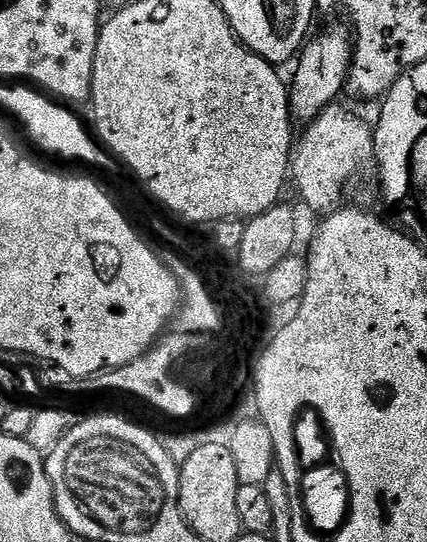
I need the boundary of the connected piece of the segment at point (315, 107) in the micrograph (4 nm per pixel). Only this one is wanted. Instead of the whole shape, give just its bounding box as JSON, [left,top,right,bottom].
[290,24,354,122]

